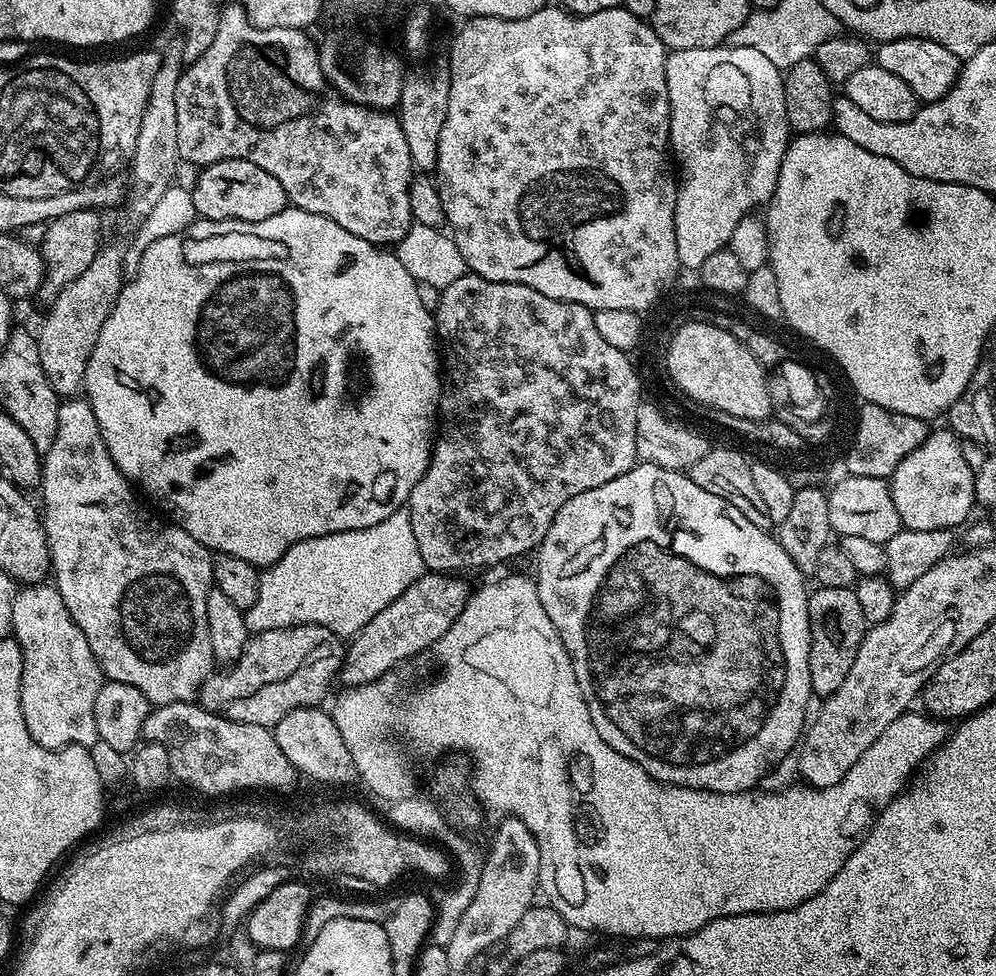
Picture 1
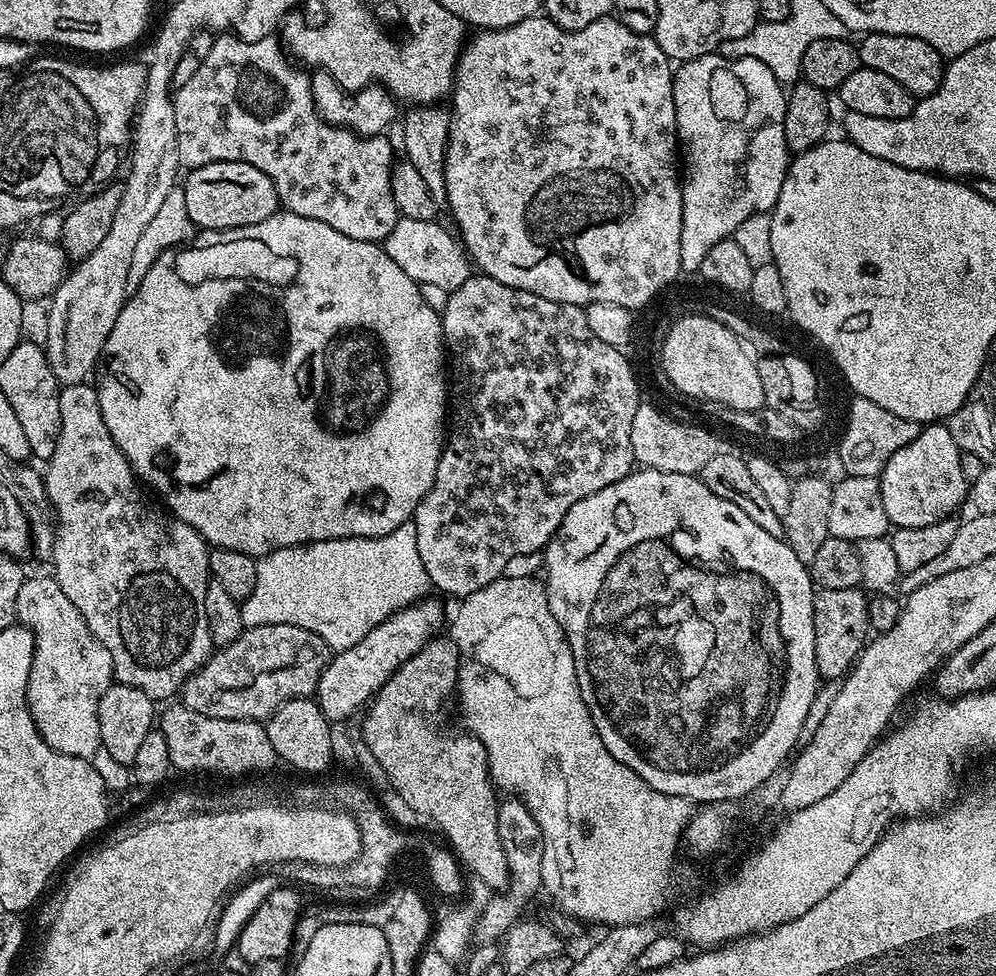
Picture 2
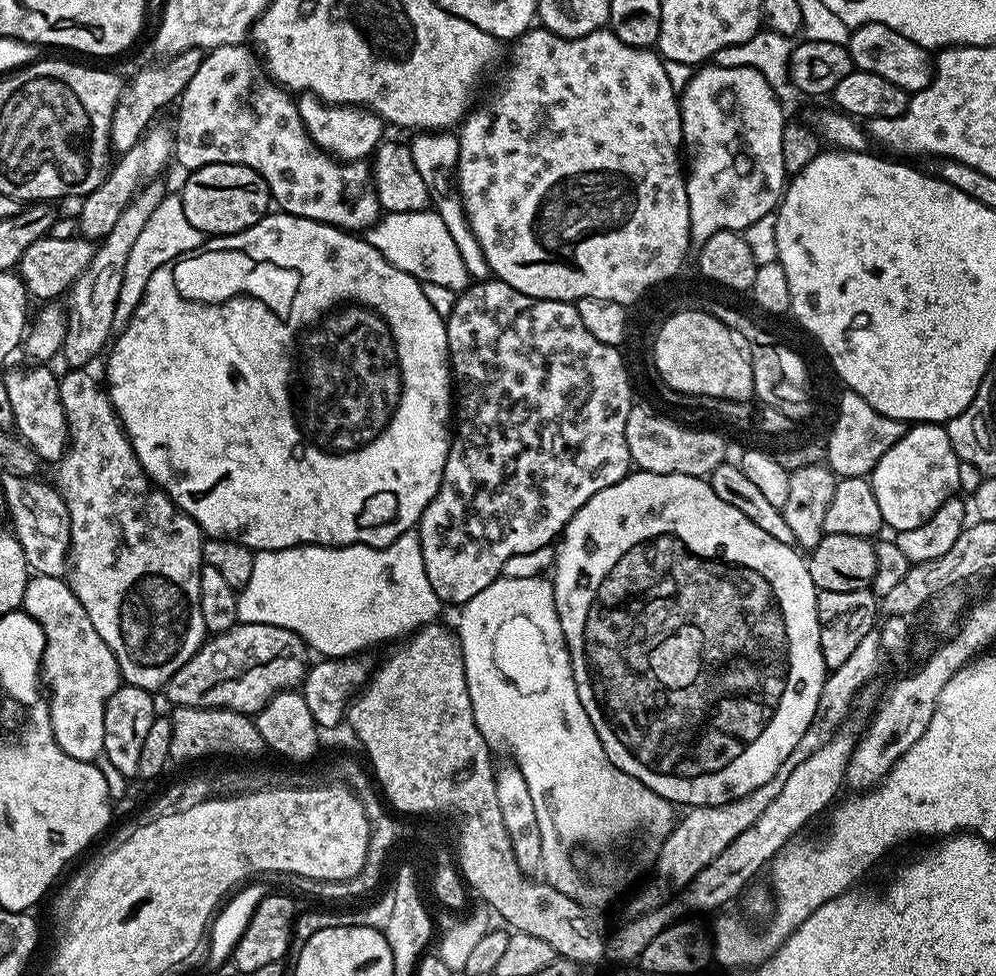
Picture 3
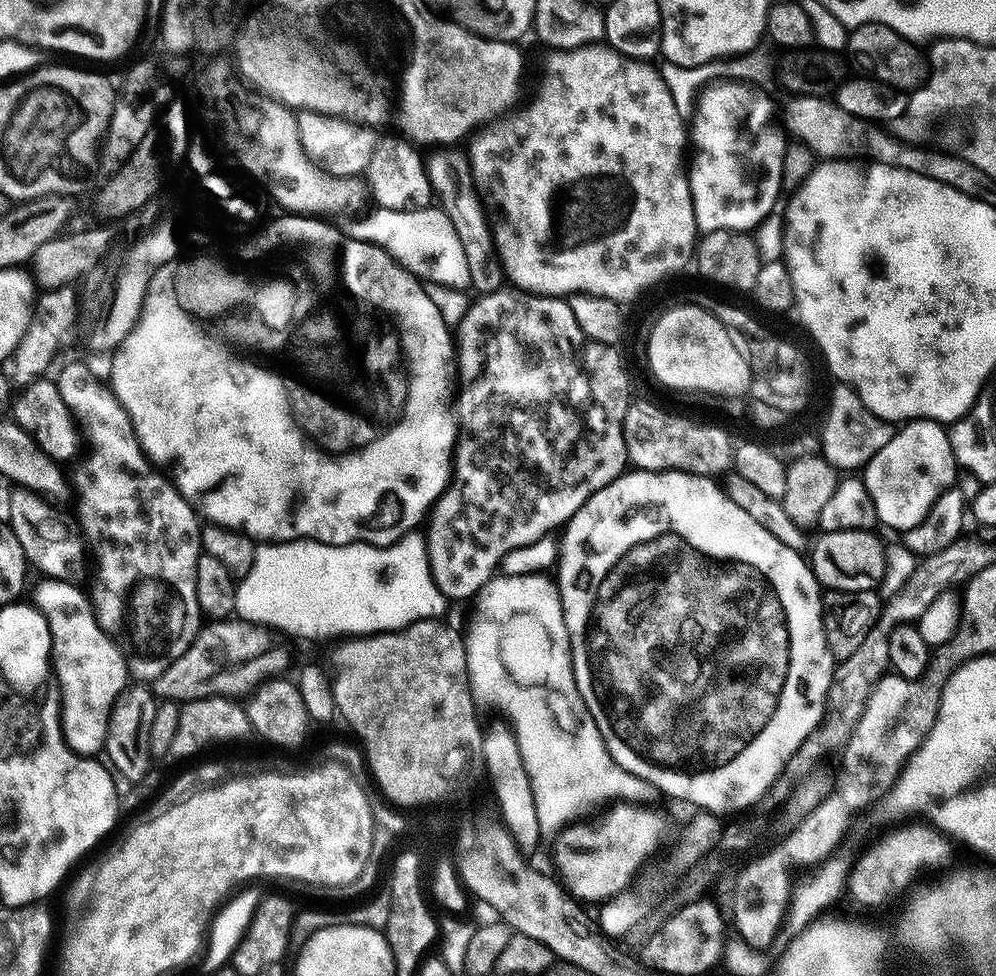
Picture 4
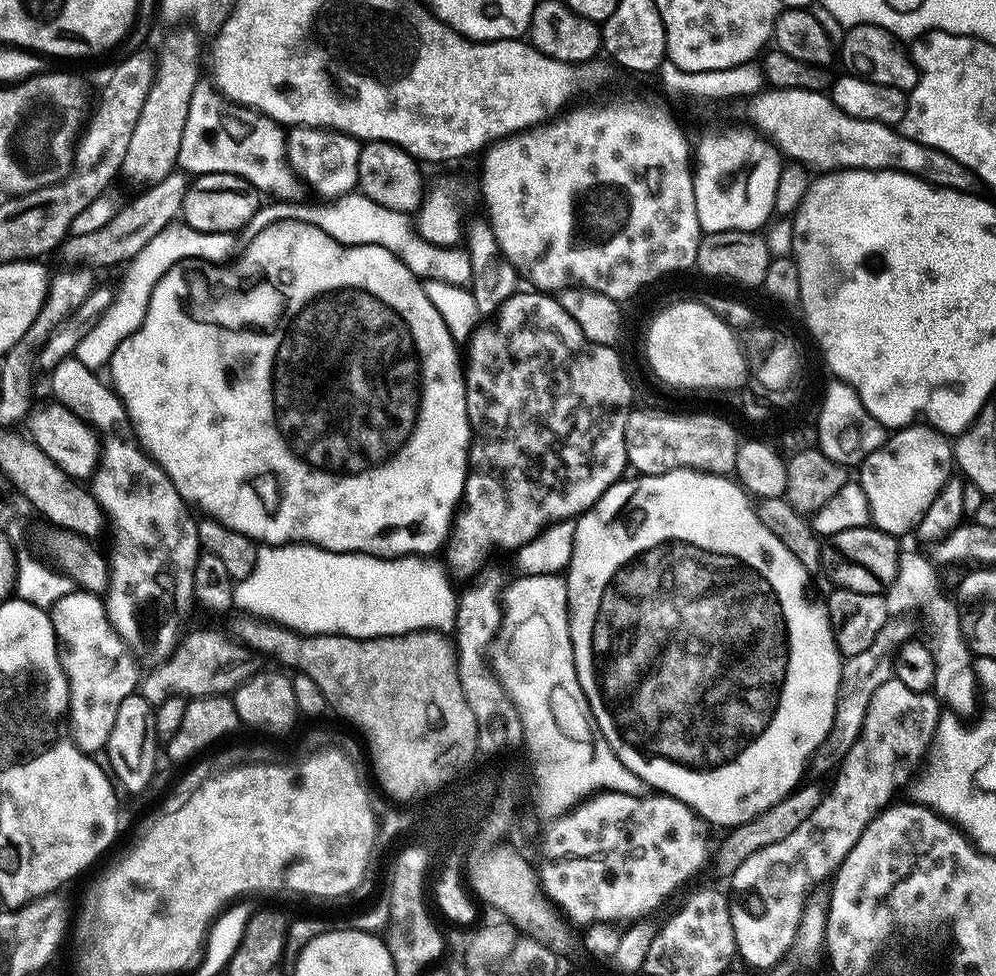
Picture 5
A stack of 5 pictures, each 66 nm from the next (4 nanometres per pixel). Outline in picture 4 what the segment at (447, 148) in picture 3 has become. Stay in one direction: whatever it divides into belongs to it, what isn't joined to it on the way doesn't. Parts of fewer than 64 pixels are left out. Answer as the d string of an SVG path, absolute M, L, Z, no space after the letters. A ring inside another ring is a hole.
M436 150L433 152L436 153L432 157L428 156L426 160L428 181L438 200L441 200L445 208L452 212L451 231L462 242L462 250L466 250L466 262L470 266L471 291L480 296L488 296L492 292L501 291L505 287L506 277L496 255L496 244L492 240L489 217L487 215L472 216L470 209L456 204L456 172L452 169L452 160L444 153L447 151Z

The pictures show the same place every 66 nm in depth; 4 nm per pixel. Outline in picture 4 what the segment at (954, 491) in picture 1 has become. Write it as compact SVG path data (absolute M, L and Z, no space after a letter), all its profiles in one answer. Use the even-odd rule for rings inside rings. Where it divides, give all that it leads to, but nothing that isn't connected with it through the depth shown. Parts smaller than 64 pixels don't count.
M910 420L901 430L893 431L890 442L874 454L862 469L862 479L874 502L876 519L893 528L897 534L909 532L926 514L946 489L958 480L958 465L952 449L949 429L935 420Z

